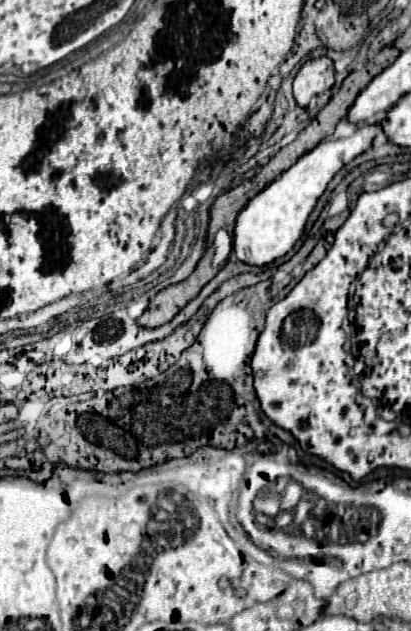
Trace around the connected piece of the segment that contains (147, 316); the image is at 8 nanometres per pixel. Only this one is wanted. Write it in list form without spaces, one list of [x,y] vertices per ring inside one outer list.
[[[201,260],[195,272],[187,280],[167,286],[151,300],[149,308],[139,318],[139,324],[155,328],[155,326],[163,326],[165,322],[171,322],[179,314],[179,310],[185,308],[201,292],[205,282],[209,282],[215,274],[217,268],[213,268],[211,264],[203,264]]]

